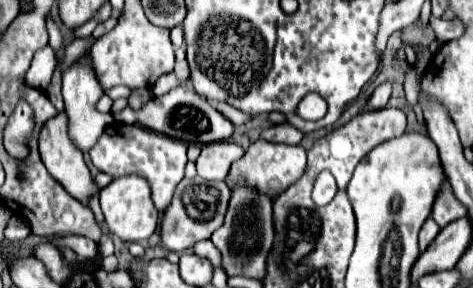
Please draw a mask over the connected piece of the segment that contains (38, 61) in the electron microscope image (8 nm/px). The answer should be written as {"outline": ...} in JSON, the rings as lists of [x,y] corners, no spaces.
{"outline":[[[44,46],[42,50],[38,50],[34,54],[32,64],[30,64],[28,72],[24,74],[24,84],[44,90],[50,84],[54,68],[56,68],[56,54],[50,46]]]}

